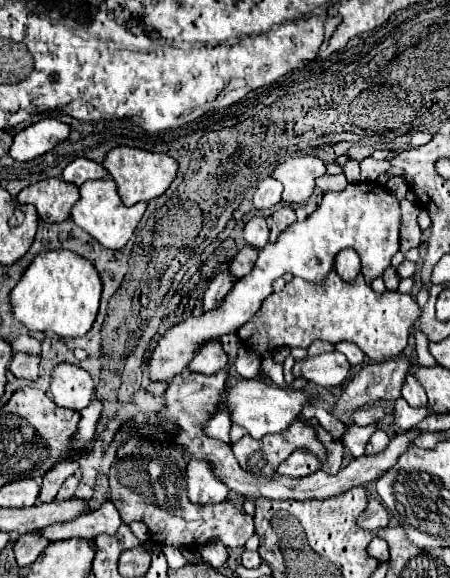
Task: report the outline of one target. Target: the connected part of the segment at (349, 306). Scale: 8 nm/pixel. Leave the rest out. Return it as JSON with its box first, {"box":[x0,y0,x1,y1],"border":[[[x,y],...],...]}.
{"box":[238,267,422,361],"border":[[[332,267],[330,277],[322,283],[310,283],[294,277],[280,293],[272,293],[260,311],[238,329],[240,341],[258,351],[260,355],[276,347],[302,347],[306,349],[314,339],[340,343],[350,339],[372,361],[386,361],[398,357],[408,345],[414,323],[420,319],[422,309],[410,295],[398,291],[384,291],[376,295],[364,281],[362,273],[354,281],[344,281]]]}

